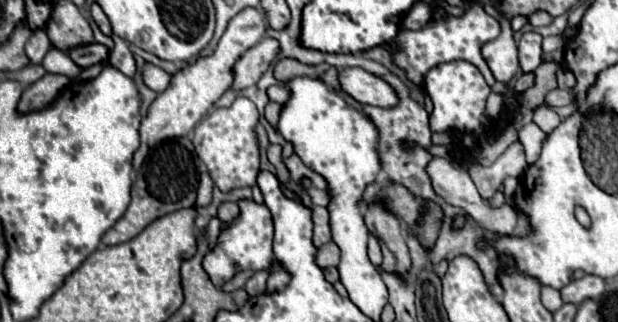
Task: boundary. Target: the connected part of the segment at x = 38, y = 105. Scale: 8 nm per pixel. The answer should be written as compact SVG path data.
M44 74L38 82L28 86L18 102L18 114L38 112L54 102L54 98L68 86L70 78L62 74Z

